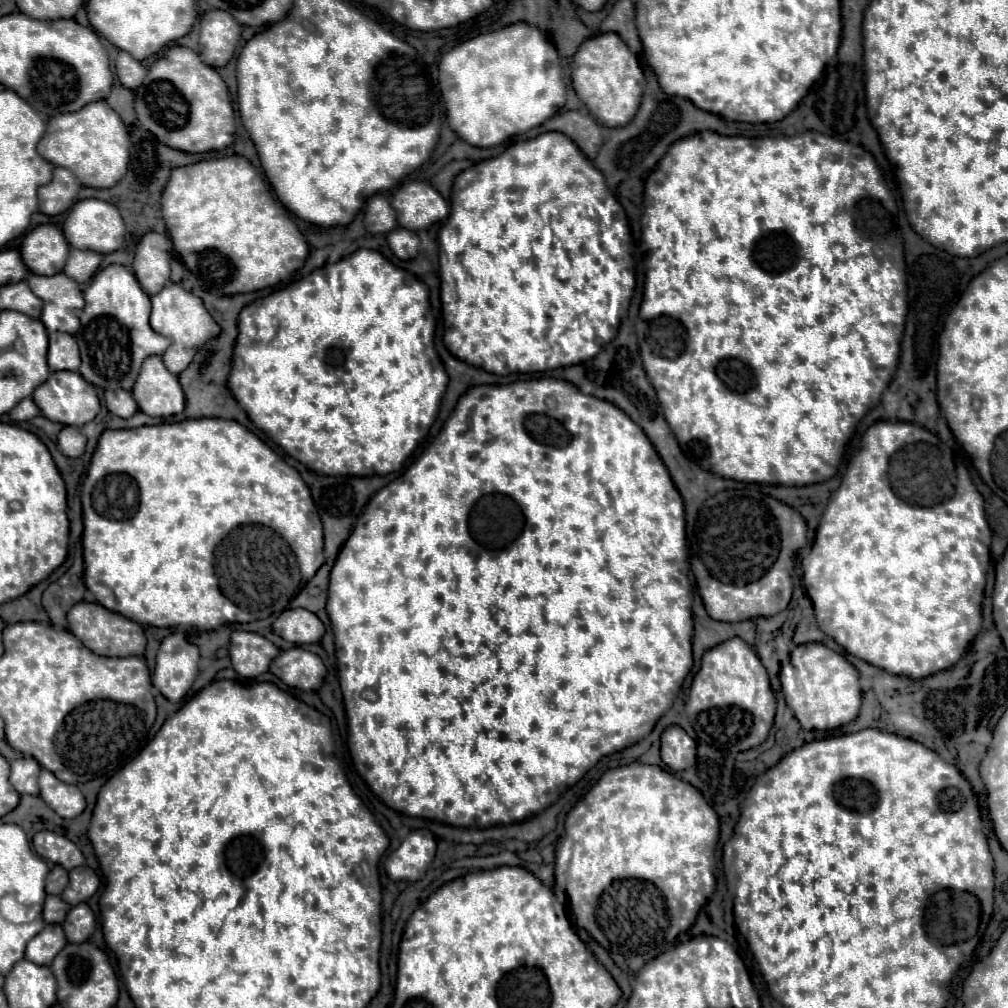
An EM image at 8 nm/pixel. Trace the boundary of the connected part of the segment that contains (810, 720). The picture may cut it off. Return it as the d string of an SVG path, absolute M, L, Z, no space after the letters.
M819 642L799 644L791 652L791 664L781 668L781 684L783 684L785 702L793 702L801 692L799 702L793 704L795 706L793 712L803 728L833 730L857 718L861 708L861 696L863 696L859 686L859 672L841 654L829 650Z

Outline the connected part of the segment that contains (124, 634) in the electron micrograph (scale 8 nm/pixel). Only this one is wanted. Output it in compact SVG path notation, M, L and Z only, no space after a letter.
M77 602L69 612L67 612L67 622L69 630L95 654L101 656L143 656L145 652L145 634L143 626L127 620L121 614L115 614L111 610L105 610L105 606L97 602Z

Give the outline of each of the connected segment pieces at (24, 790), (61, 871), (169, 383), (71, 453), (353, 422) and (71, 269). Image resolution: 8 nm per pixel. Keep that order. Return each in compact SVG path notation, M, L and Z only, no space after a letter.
M23 756L17 760L11 760L11 776L9 782L19 794L39 794L39 762L33 756Z
M53 866L53 870L47 876L45 882L45 892L47 894L61 894L69 884L69 874L63 866Z
M153 356L143 362L141 374L131 392L139 410L149 416L181 414L185 406L181 384L177 376L165 368L161 356Z
M65 426L59 436L57 436L57 444L59 444L59 450L69 456L69 458L79 458L83 452L85 452L85 444L87 444L87 438L79 432L79 428L73 428L73 426Z
M357 250L351 256L335 264L325 264L323 268L293 282L291 286L271 292L269 296L263 296L241 310L239 336L233 350L231 374L227 384L233 396L237 398L237 402L241 404L241 408L251 418L251 422L259 430L267 432L275 444L285 448L289 456L305 464L309 470L325 476L333 476L333 474L335 476L375 476L375 474L397 472L429 432L439 410L439 400L447 386L445 368L434 350L434 330L435 322L429 312L427 286L415 274L405 272L395 264L391 264L385 256L381 256L381 252Z
M71 248L63 272L69 274L69 278L73 278L75 282L83 284L83 282L87 282L87 280L93 278L93 274L99 270L101 260L103 260L103 256L97 254L97 252L93 252L93 250Z

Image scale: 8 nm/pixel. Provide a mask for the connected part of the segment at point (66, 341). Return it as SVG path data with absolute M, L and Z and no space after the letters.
M49 332L49 352L47 352L49 368L55 370L79 370L79 346L71 334L65 332Z

